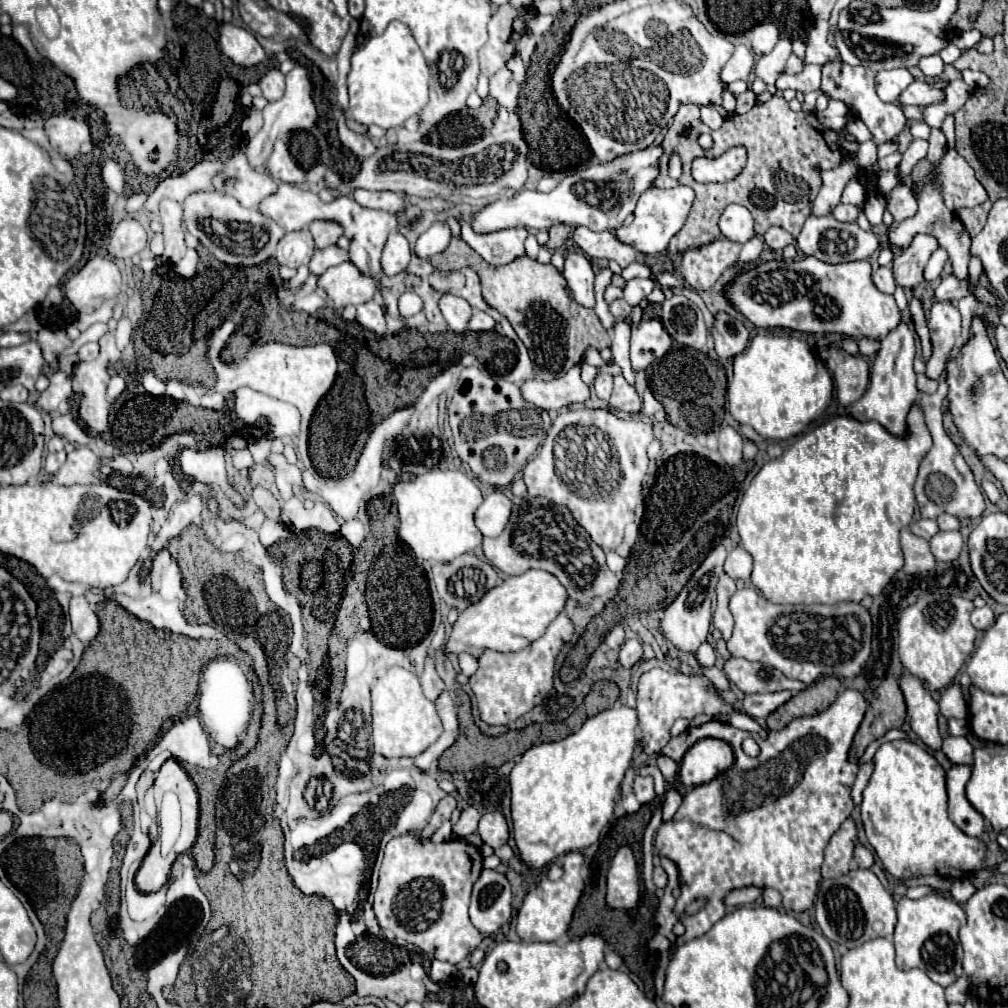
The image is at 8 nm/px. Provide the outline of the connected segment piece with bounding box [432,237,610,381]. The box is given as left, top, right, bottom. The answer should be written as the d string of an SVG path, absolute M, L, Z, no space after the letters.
M460 237L452 239L448 251L434 255L432 265L440 271L442 267L472 267L480 275L484 301L510 321L522 343L528 347L536 377L544 381L556 379L572 365L580 363L588 345L598 349L610 345L610 335L602 327L598 315L592 309L580 307L570 297L566 279L556 271L554 265L542 265L530 257L518 257L508 265L492 267Z

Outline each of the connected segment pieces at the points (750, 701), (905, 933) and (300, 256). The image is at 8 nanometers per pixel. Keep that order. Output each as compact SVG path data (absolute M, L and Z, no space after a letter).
M780 691L780 693L762 693L762 695L746 695L744 697L744 711L752 719L766 719L772 711L782 707L794 693L792 691Z
M926 895L922 899L902 897L896 903L898 923L894 929L896 945L896 965L900 969L922 969L934 983L948 987L962 975L962 945L958 939L958 929L966 921L962 905L954 899L944 899L940 895Z
M308 229L286 233L276 249L276 261L286 267L298 269L300 265L306 265L314 253L314 239L308 233Z

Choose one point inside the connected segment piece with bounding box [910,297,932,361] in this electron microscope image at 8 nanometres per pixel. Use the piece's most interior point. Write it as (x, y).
(919, 321)

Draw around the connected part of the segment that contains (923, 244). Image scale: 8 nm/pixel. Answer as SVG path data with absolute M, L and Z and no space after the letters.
M916 235L912 245L904 249L900 257L894 259L894 277L896 283L904 289L912 289L924 281L922 271L932 251L938 249L938 241L930 235Z

